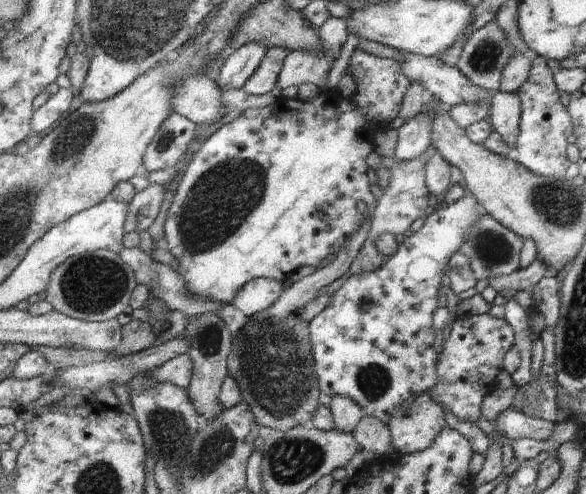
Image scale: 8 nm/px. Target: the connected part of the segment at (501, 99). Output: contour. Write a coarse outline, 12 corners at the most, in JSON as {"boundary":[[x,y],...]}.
{"boundary":[[495,92],[488,117],[514,149],[521,130],[518,92]]}

